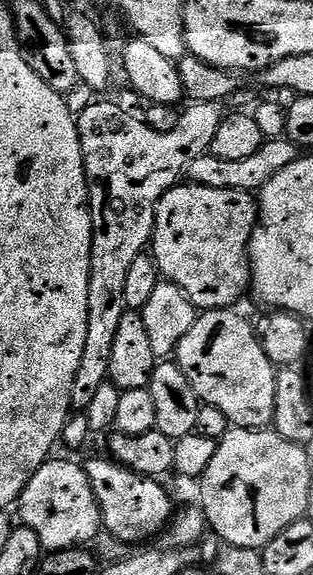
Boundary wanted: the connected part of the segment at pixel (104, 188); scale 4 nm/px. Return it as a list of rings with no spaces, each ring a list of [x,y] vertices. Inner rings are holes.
[[[92,103],[88,108],[85,109],[84,112],[79,112],[76,128],[78,129],[78,133],[80,134],[80,144],[82,145],[82,157],[84,158],[84,168],[86,169],[86,177],[88,178],[88,206],[92,209],[92,268],[90,269],[90,301],[88,302],[88,324],[86,325],[86,349],[82,349],[82,361],[78,365],[78,373],[74,377],[74,389],[72,390],[72,405],[73,408],[76,409],[86,409],[92,401],[94,401],[94,397],[98,394],[98,389],[101,388],[103,383],[109,382],[108,374],[110,373],[110,356],[114,353],[114,336],[118,333],[118,325],[122,321],[122,317],[124,316],[126,310],[126,276],[130,274],[130,269],[134,266],[134,261],[138,261],[138,257],[142,254],[145,254],[146,248],[152,242],[152,234],[154,233],[154,225],[156,224],[156,207],[160,204],[160,198],[164,196],[167,191],[170,190],[171,187],[177,186],[181,182],[182,177],[187,176],[188,167],[194,162],[198,161],[198,157],[202,157],[203,155],[209,154],[212,150],[212,142],[214,141],[214,133],[218,133],[218,129],[220,128],[220,123],[226,117],[226,111],[223,111],[223,106],[220,103],[192,103],[189,106],[189,111],[186,110],[181,114],[180,120],[178,121],[178,126],[172,129],[170,133],[158,133],[158,129],[150,129],[150,125],[144,122],[143,118],[139,114],[131,115],[128,111],[123,111],[120,107],[115,107],[112,103]]]

